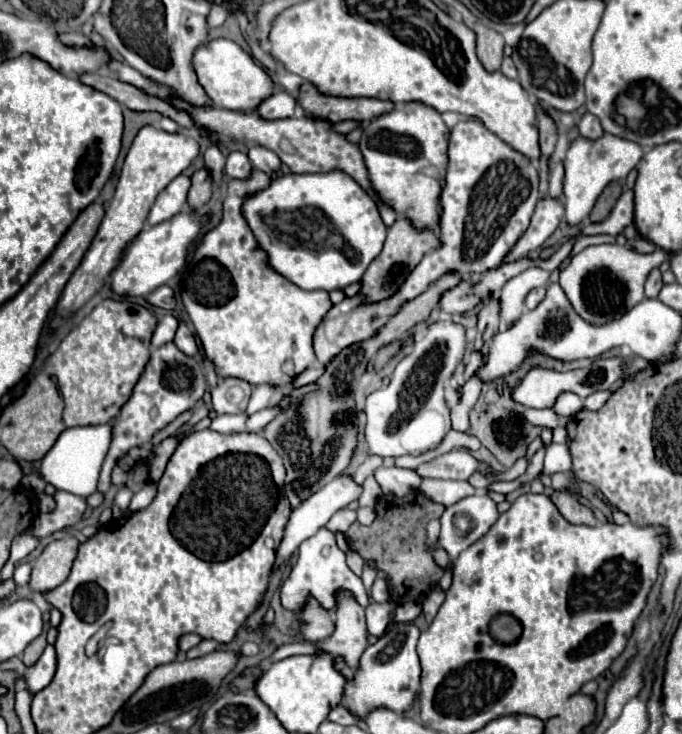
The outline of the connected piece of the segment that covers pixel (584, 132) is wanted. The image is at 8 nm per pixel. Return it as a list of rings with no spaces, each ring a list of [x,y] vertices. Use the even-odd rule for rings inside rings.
[[[586,112],[582,116],[582,120],[578,124],[578,130],[580,130],[580,136],[588,138],[588,140],[598,140],[604,134],[600,120],[596,120],[596,116],[592,116],[590,112]]]

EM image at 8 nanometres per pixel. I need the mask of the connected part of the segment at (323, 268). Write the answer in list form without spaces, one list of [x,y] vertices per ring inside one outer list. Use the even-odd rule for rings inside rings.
[[[344,172],[326,174],[284,174],[266,190],[246,198],[244,218],[258,244],[268,254],[268,264],[304,290],[336,290],[360,282],[368,264],[380,254],[386,240],[386,226],[378,214],[376,202]]]

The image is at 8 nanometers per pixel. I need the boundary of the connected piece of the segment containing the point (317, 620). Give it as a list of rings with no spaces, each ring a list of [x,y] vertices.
[[[310,598],[300,614],[302,618],[302,628],[300,628],[300,636],[312,644],[324,640],[326,636],[330,636],[334,632],[334,622],[330,612],[326,612],[314,598]]]

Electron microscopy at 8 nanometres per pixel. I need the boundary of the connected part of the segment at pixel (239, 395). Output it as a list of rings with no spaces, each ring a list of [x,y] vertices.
[[[224,378],[212,390],[212,406],[218,414],[244,414],[252,386],[240,378]]]

